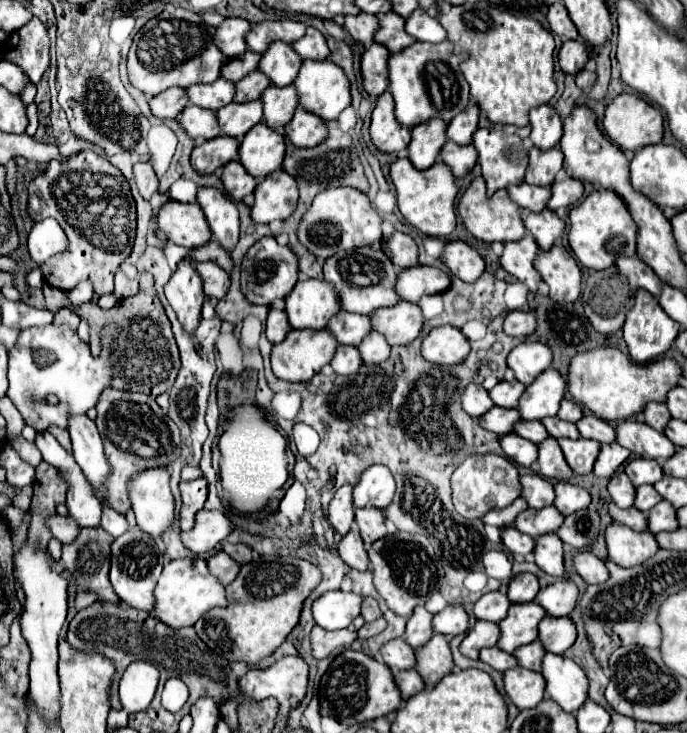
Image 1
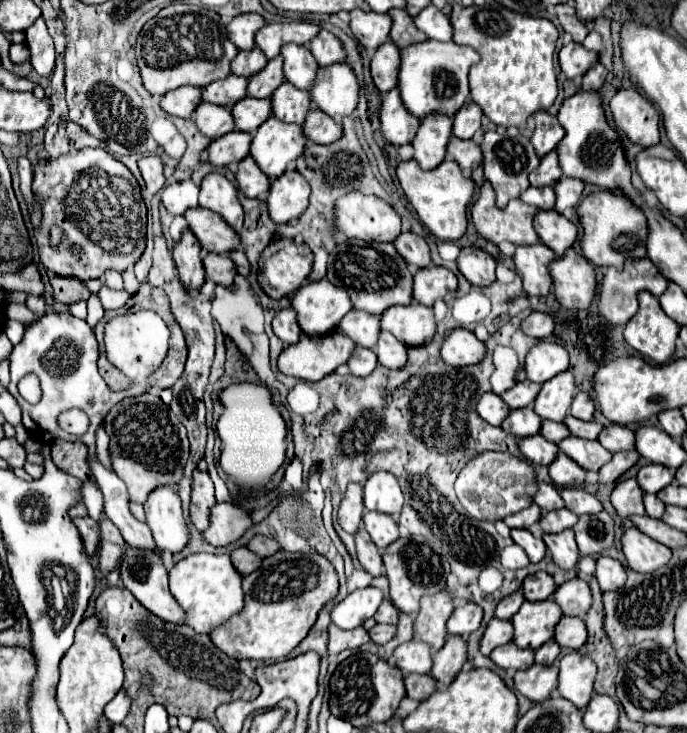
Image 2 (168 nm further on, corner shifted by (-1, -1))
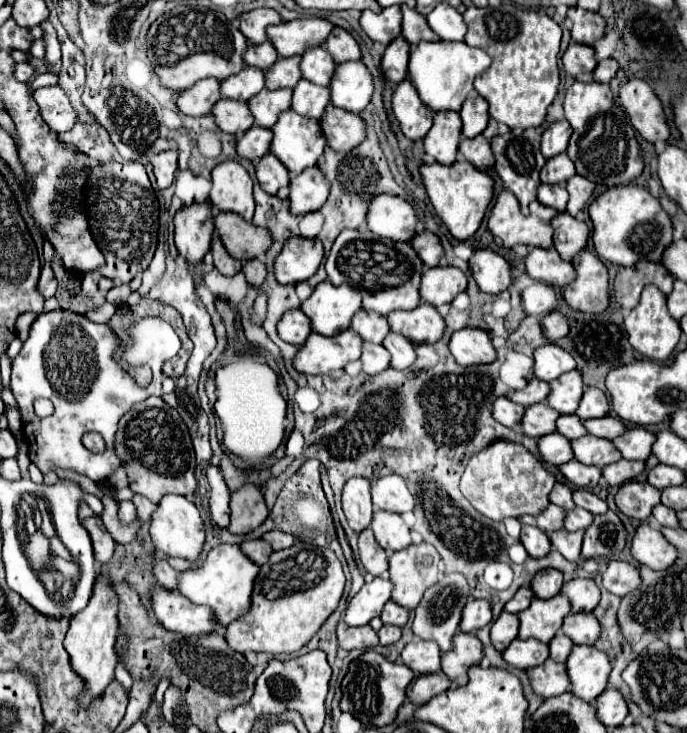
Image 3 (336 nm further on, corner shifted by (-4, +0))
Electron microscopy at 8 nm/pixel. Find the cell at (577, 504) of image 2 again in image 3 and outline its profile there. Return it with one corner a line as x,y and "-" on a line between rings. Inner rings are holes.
575,489
573,491
573,501
577,507
587,509
593,515
601,515
603,511
607,511
607,503
603,499
599,499
595,493
585,491
585,489

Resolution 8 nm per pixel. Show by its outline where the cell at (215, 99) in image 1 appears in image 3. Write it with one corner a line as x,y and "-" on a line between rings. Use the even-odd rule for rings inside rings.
243,67
237,75
221,81
221,97
233,101
247,101
263,89
263,71
255,71
255,67

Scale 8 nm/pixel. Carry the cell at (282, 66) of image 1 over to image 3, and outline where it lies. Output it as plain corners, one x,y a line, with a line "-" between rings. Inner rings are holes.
311,47
301,55
299,69
301,69
303,79
307,79
315,85
327,85
335,71
335,63
323,47

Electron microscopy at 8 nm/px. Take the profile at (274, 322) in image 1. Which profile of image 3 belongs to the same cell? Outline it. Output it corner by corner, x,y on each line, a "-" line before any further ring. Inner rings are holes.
291,309
277,323
277,331
279,331
279,337
283,341
301,347
305,343
305,339
309,337
309,333
311,333
311,323
309,323
309,319
305,317
303,311

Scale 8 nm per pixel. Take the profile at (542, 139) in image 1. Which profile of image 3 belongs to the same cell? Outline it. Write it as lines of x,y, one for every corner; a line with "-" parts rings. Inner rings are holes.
567,121
551,123
543,131
543,135
541,135
541,151
543,151
543,157
549,159
549,157
555,157
555,155
563,153
567,149
569,137
571,137
571,125

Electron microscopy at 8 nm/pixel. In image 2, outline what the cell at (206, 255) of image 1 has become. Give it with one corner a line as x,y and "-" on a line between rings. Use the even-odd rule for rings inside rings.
242,250
230,252
230,258
234,260
234,264
236,264
240,276
248,276
248,274
250,274
250,262
248,262
248,258
246,258
246,254
244,254

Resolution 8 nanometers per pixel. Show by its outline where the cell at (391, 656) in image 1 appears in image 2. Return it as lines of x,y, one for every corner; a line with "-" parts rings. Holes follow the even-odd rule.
410,640
394,650
396,666
408,674
428,674
432,670
432,648
422,640

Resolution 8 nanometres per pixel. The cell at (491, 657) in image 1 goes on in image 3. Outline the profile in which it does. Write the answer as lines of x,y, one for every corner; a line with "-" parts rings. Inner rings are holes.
515,639
501,655
509,665
517,669
531,669
549,657
549,647
535,639

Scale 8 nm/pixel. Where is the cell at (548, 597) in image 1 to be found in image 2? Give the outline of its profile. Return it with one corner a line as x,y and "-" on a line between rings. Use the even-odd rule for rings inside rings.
574,578
558,586
558,590
554,592
554,600
560,604
564,614
582,618
592,606
592,592
584,580

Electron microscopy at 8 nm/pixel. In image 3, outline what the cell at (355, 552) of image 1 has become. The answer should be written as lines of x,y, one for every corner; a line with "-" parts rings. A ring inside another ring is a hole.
365,529
359,535
359,557
365,571
371,575
379,577
381,573
387,571
387,553
379,547
371,529

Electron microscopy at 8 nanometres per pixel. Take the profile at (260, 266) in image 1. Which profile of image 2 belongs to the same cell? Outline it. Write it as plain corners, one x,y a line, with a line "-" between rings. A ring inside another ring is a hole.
286,238
274,240
260,256
258,282
274,300
292,296
308,278
312,262
314,256
306,244
296,244

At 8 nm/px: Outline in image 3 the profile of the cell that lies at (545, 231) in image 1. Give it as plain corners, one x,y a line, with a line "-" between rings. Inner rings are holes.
559,213
555,219
551,219
551,227
553,245
563,261
571,261
573,255
587,245
589,227
583,221
577,221
567,213

